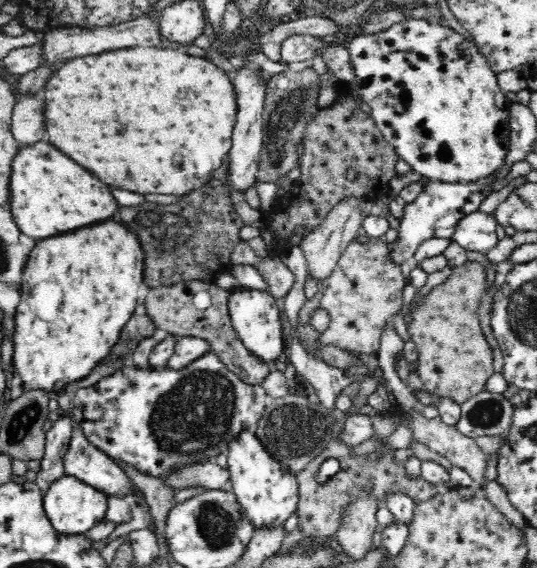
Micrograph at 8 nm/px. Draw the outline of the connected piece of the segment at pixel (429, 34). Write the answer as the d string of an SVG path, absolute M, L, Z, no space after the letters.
M411 18L401 20L381 32L356 36L355 39L351 39L351 43L348 43L347 49L351 54L351 62L355 66L357 79L349 84L346 89L371 107L370 116L379 128L380 133L383 134L383 139L386 139L386 142L393 146L394 152L405 163L409 163L415 173L419 173L422 178L427 178L431 182L477 183L481 179L491 178L491 175L496 175L506 166L507 153L509 153L511 147L510 103L499 87L496 73L493 73L491 68L488 67L486 59L473 42L447 26L431 23L428 20Z

